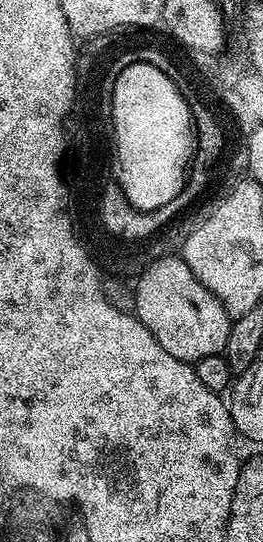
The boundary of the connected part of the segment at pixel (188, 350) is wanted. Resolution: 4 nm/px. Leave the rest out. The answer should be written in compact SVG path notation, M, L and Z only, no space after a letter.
M180 256L160 258L141 272L140 279L136 282L134 313L142 324L146 324L146 328L150 328L154 340L158 340L158 344L162 344L162 348L166 348L170 356L178 356L178 360L189 364L194 364L206 356L223 354L226 340L230 340L230 328L234 321L232 315L226 312L226 308L218 300L218 296L214 296L214 292L210 292L210 288L206 288L206 284L202 284L198 276L194 276L194 272Z

